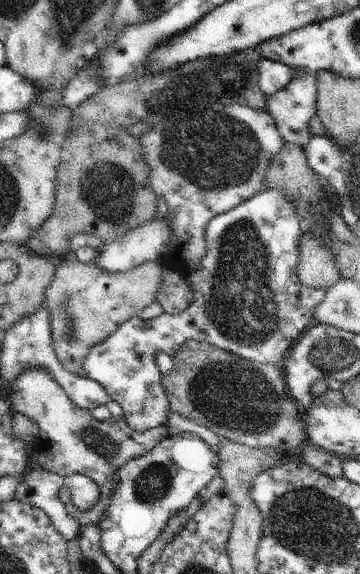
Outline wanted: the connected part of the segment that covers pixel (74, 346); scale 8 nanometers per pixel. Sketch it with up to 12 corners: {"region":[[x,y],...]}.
{"region":[[158,260],[109,273],[57,261],[44,299],[53,346],[87,377],[89,350],[145,315]]}

